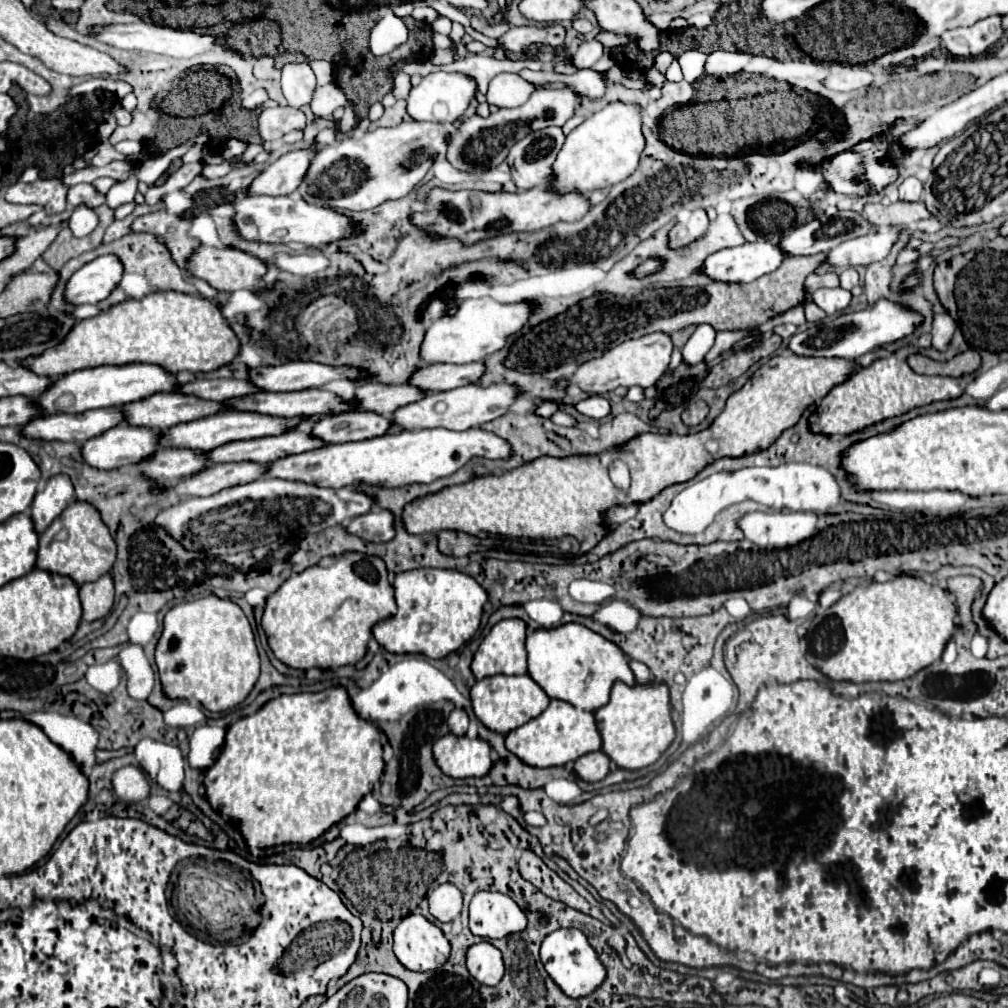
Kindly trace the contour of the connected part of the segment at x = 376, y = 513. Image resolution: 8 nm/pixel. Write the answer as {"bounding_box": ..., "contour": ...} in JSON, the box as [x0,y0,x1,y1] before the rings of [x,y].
{"bounding_box":[346,509,396,543],"contour":[[[372,509],[366,515],[360,515],[352,519],[346,525],[348,533],[358,535],[360,539],[368,543],[388,543],[394,539],[396,529],[394,529],[394,515],[388,509]]]}

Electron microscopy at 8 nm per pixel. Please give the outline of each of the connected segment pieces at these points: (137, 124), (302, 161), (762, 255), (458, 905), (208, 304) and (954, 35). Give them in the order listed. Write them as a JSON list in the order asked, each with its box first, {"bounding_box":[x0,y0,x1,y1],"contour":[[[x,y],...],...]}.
[{"bounding_box":[110,111,154,145],"contour":[[[134,111],[132,123],[128,127],[116,127],[114,133],[110,135],[110,143],[116,145],[116,143],[126,141],[126,139],[136,139],[138,141],[142,137],[152,137],[152,135],[154,135],[154,125],[140,111]]]},{"bounding_box":[250,143,318,195],"contour":[[[312,143],[306,149],[294,149],[268,165],[252,183],[250,195],[290,195],[306,177],[306,167],[314,159],[318,145]]]},{"bounding_box":[702,241,784,283],"contour":[[[764,241],[764,243],[744,243],[740,247],[730,247],[712,253],[704,261],[702,273],[720,283],[750,283],[770,271],[774,271],[784,259],[784,253]]]},{"bounding_box":[428,885,462,923],"contour":[[[438,885],[428,893],[428,905],[430,905],[430,915],[436,917],[442,923],[454,921],[460,915],[462,909],[462,893],[450,885]]]},{"bounding_box":[26,291,242,377],"contour":[[[158,291],[142,299],[128,299],[110,307],[108,313],[76,323],[58,347],[44,351],[40,357],[26,359],[26,363],[38,375],[50,377],[62,377],[70,371],[90,367],[128,363],[156,363],[170,373],[206,373],[232,363],[240,347],[242,341],[232,329],[232,323],[210,299],[178,291]]]},{"bounding_box":[942,17,1002,57],"contour":[[[988,17],[972,27],[956,27],[942,33],[942,45],[954,57],[978,57],[1002,37],[1000,17]]]}]

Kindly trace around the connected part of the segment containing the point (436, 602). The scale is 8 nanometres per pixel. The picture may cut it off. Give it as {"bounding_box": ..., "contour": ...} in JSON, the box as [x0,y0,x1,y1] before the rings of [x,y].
{"bounding_box":[372,569,488,659],"contour":[[[410,569],[402,571],[394,579],[396,591],[396,605],[398,611],[382,621],[378,621],[372,629],[376,641],[390,653],[420,653],[430,659],[444,659],[446,655],[454,653],[460,645],[464,645],[480,627],[482,619],[482,605],[488,599],[488,593],[474,577],[452,571],[452,569]]]}

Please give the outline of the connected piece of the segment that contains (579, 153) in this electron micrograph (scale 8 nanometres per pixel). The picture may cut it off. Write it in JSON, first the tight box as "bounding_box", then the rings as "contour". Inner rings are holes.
{"bounding_box":[554,101,646,193],"contour":[[[622,101],[610,103],[566,137],[566,143],[554,161],[554,189],[560,193],[588,193],[594,189],[612,187],[622,179],[628,179],[638,169],[638,159],[644,147],[646,139],[642,135],[642,107]]]}

